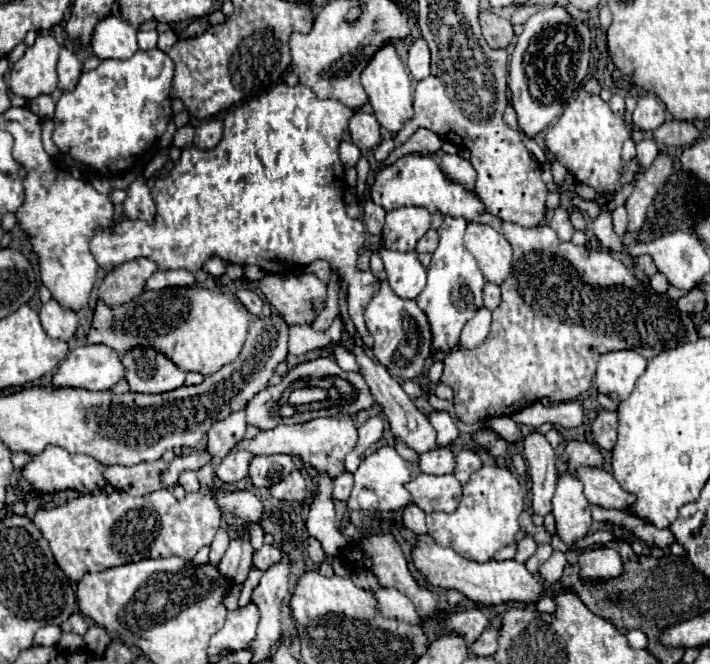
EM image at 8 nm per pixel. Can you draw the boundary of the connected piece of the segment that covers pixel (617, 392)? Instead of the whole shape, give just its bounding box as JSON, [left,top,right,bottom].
[596,350,646,402]

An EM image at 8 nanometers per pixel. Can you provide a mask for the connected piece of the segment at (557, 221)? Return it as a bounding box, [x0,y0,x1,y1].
[548,208,574,242]

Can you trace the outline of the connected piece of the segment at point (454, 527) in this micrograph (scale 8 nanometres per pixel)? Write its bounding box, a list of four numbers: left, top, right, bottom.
[426,466,524,562]

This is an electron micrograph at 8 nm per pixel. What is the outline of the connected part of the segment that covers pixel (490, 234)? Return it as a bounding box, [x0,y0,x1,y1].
[464,224,512,284]

